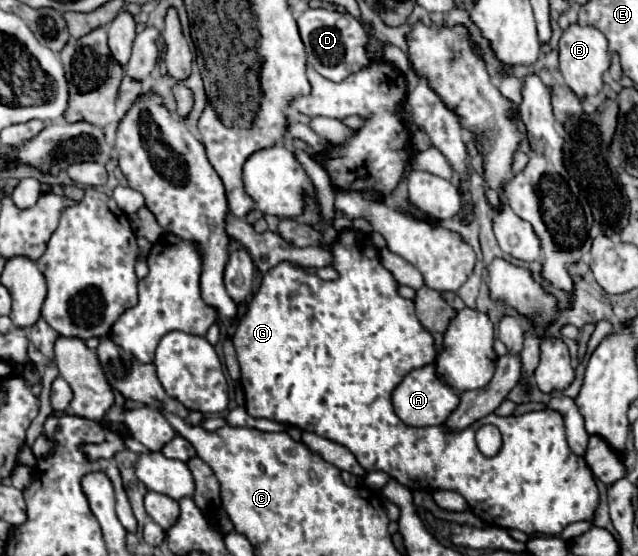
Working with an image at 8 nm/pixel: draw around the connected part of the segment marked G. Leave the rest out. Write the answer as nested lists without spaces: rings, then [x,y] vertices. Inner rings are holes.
[[[349,229],[347,233],[343,233],[343,235],[337,237],[337,241],[331,245],[331,251],[333,251],[333,267],[339,271],[339,279],[335,279],[335,281],[323,281],[323,279],[319,279],[315,275],[309,275],[303,267],[299,267],[299,265],[291,263],[291,261],[283,261],[283,263],[279,263],[277,267],[269,269],[263,275],[257,293],[251,297],[251,301],[247,305],[247,313],[241,319],[241,323],[239,323],[239,327],[237,327],[235,335],[233,335],[233,345],[235,345],[237,359],[239,359],[239,365],[241,365],[241,385],[243,385],[243,391],[245,391],[245,399],[249,399],[249,415],[251,417],[263,417],[263,419],[281,421],[281,423],[287,423],[287,425],[295,425],[295,427],[299,427],[303,431],[313,431],[313,433],[317,433],[317,435],[321,435],[325,439],[331,439],[331,441],[347,447],[367,471],[385,471],[389,477],[397,479],[401,485],[407,485],[411,491],[417,491],[417,489],[425,489],[425,491],[437,491],[437,489],[459,491],[467,499],[471,511],[479,519],[483,519],[485,523],[495,525],[495,527],[519,529],[519,531],[523,531],[527,535],[539,535],[539,533],[541,535],[559,535],[569,523],[591,519],[593,513],[595,513],[595,507],[599,503],[599,491],[597,491],[595,477],[593,477],[587,461],[583,457],[575,455],[569,449],[569,445],[567,445],[565,425],[563,425],[561,413],[557,413],[553,409],[531,411],[531,413],[525,413],[525,415],[519,415],[519,417],[515,417],[515,415],[511,415],[511,417],[499,417],[499,415],[491,413],[491,415],[475,421],[473,425],[469,425],[467,429],[463,429],[459,433],[449,433],[445,427],[409,427],[409,425],[405,425],[393,413],[393,405],[391,405],[391,393],[393,393],[393,389],[401,383],[401,379],[409,371],[433,363],[433,359],[435,359],[433,337],[421,327],[419,319],[415,317],[413,301],[403,299],[397,293],[399,283],[381,265],[379,253],[373,247],[373,243],[371,243],[371,239],[369,239],[367,233]],[[487,423],[497,425],[499,431],[501,431],[501,435],[503,435],[503,447],[501,447],[499,455],[495,455],[495,457],[485,457],[479,451],[477,443],[475,443],[477,429],[483,427],[483,425],[487,425]]]

